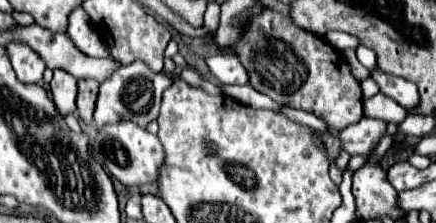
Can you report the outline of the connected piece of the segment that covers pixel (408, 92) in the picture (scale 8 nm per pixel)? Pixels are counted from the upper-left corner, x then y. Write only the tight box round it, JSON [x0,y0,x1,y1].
[371,72,419,114]

